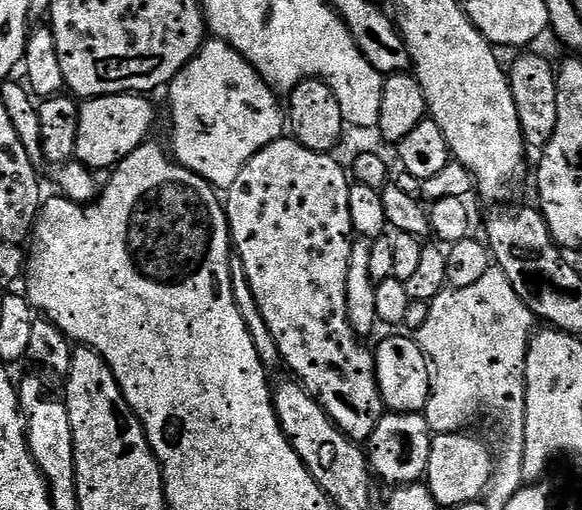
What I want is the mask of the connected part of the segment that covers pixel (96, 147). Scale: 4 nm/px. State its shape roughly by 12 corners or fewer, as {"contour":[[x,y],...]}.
{"contour":[[143,94],[79,105],[74,159],[114,169],[155,124]]}

